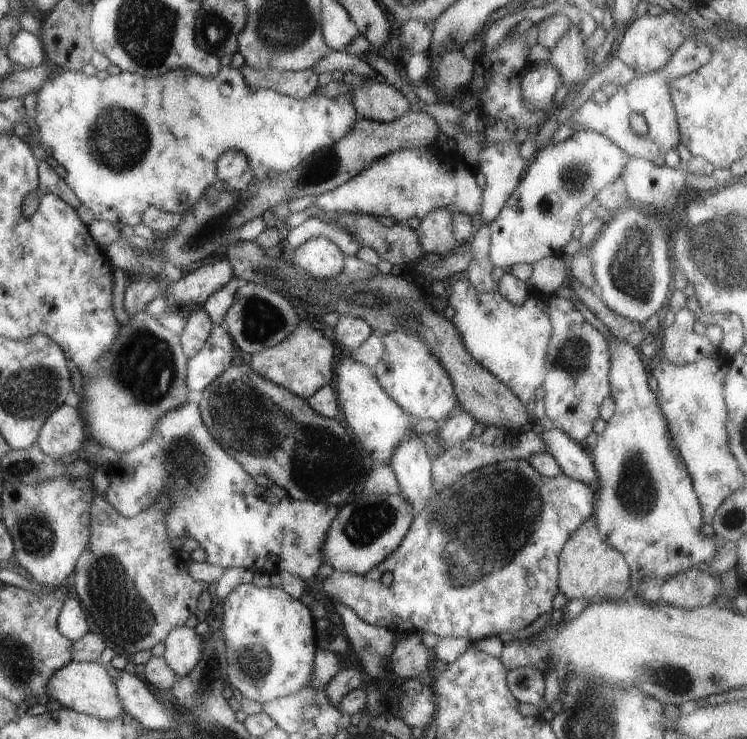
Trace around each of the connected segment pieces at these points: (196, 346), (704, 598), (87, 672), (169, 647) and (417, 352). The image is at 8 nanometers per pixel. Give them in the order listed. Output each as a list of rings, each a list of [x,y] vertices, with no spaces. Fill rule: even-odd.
[[[200,308],[190,312],[180,335],[180,346],[185,357],[192,358],[207,341],[214,328],[207,314]]]
[[[688,569],[673,575],[659,586],[659,600],[679,608],[694,608],[712,604],[721,591],[721,582],[711,577],[707,571]]]
[[[71,661],[67,666],[61,666],[53,674],[53,678],[49,678],[47,695],[64,708],[71,708],[75,712],[81,712],[85,716],[93,716],[99,720],[115,720],[123,714],[123,708],[113,688],[113,680],[99,662]]]
[[[183,625],[173,628],[162,642],[165,647],[163,661],[179,678],[185,677],[199,662],[204,636],[197,635],[193,629]]]
[[[393,330],[380,334],[383,353],[379,361],[371,368],[381,390],[407,415],[417,419],[431,419],[440,423],[458,409],[457,396],[453,392],[449,374],[443,370],[439,360],[429,352],[423,340],[403,330]]]

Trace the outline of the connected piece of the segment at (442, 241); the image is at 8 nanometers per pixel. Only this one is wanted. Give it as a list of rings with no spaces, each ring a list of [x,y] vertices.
[[[433,208],[420,219],[414,229],[419,246],[424,254],[442,254],[454,252],[457,243],[452,236],[452,213],[447,208]]]

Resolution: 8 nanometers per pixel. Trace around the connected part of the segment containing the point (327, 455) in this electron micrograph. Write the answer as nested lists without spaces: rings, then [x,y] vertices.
[[[248,364],[232,365],[207,384],[203,388],[198,408],[201,422],[209,430],[213,440],[223,444],[221,450],[225,454],[237,460],[249,476],[267,476],[293,500],[315,500],[341,506],[352,497],[351,490],[357,490],[357,486],[361,486],[361,480],[365,478],[363,456],[357,452],[357,446],[337,420],[321,418],[311,410],[305,399],[267,382],[259,374],[255,374]]]

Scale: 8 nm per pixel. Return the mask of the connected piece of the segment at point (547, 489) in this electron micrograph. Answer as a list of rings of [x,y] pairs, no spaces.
[[[507,460],[473,470],[471,473],[461,476],[455,480],[451,486],[445,490],[435,493],[435,496],[414,514],[411,525],[401,540],[396,550],[393,550],[385,560],[381,560],[375,568],[369,570],[367,574],[355,576],[355,574],[341,574],[334,570],[319,584],[319,591],[324,595],[325,601],[337,602],[345,608],[349,608],[362,622],[366,624],[383,627],[391,632],[400,634],[431,632],[437,637],[452,636],[467,638],[472,644],[487,636],[496,636],[503,632],[519,632],[526,628],[541,614],[550,617],[552,608],[551,602],[558,594],[558,553],[563,547],[569,534],[587,518],[594,513],[595,492],[589,486],[581,484],[579,481],[571,480],[563,473],[553,477],[540,476],[526,461]]]

